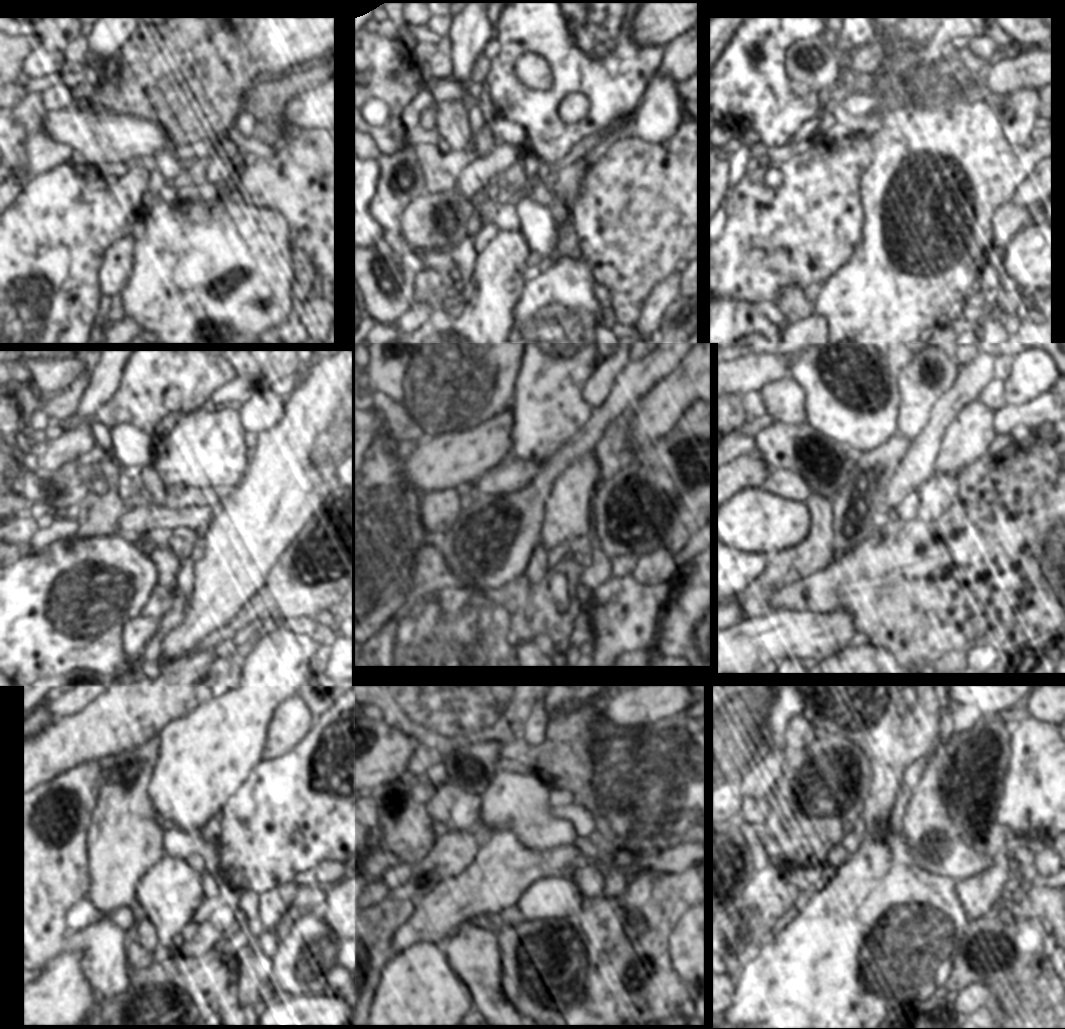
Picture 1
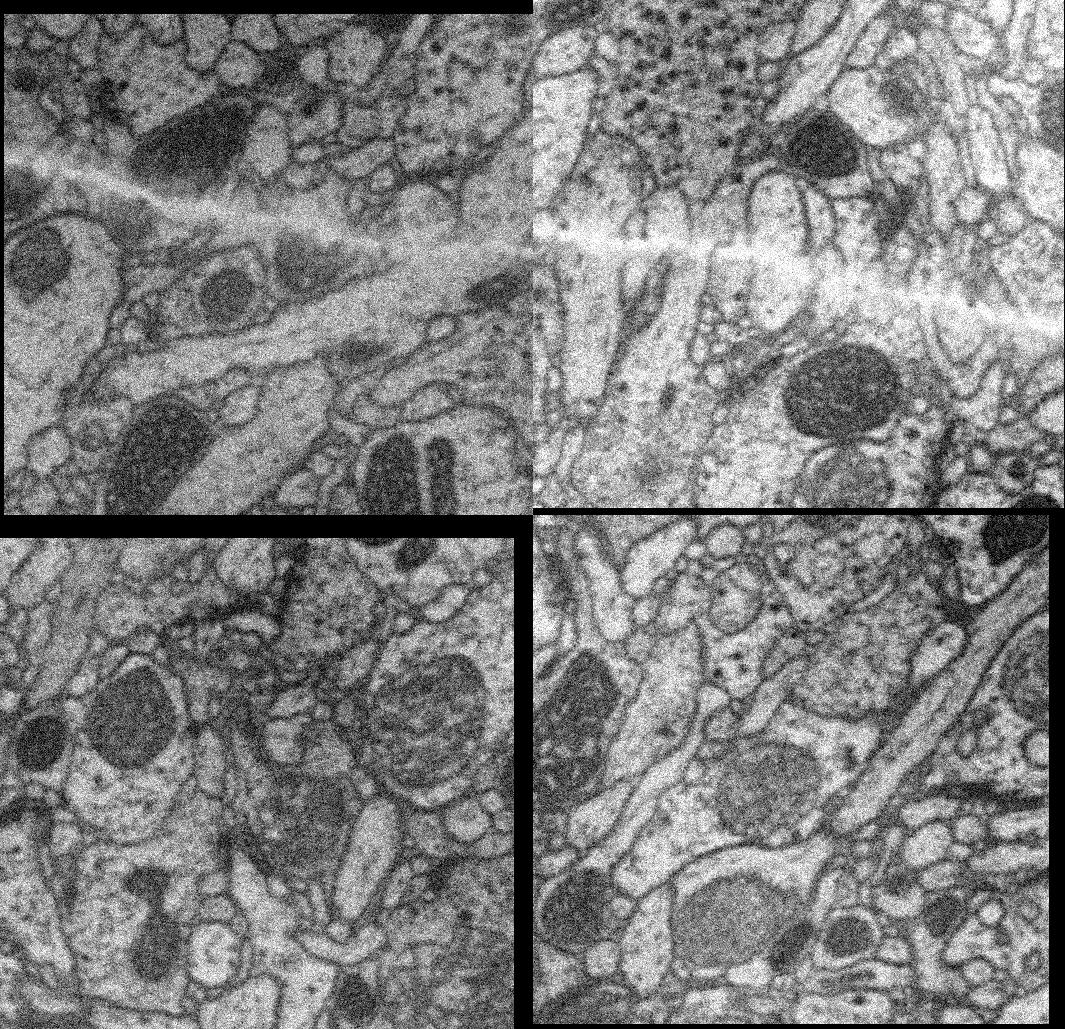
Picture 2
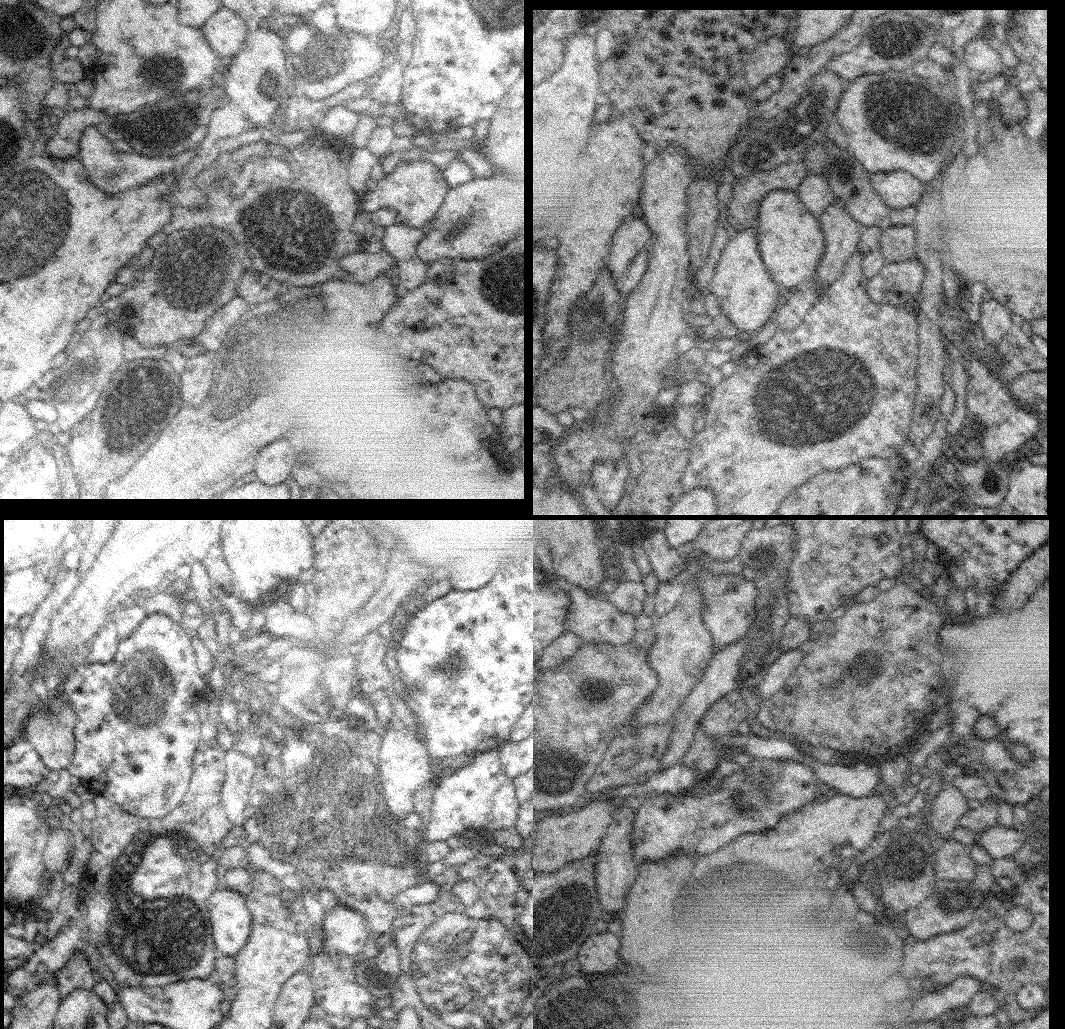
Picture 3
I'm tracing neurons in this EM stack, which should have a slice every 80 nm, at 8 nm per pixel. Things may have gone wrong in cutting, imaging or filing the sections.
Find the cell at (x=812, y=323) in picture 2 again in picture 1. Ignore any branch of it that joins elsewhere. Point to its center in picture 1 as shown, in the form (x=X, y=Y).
(x=749, y=468)

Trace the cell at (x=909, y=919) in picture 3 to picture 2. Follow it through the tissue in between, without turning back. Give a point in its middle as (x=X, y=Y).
(x=945, y=910)

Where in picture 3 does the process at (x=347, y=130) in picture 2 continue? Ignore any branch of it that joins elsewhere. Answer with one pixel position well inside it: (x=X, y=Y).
(x=388, y=91)

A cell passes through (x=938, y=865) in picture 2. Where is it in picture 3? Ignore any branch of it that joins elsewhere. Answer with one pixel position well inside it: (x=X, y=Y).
(x=952, y=859)

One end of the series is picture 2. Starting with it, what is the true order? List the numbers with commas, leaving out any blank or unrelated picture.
2, 1, 3

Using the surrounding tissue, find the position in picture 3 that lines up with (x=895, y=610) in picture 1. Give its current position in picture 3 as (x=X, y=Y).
(x=666, y=126)

